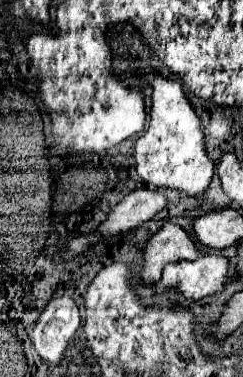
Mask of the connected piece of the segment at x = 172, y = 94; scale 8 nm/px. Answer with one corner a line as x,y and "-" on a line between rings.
146,71
144,79
152,85
154,89
152,101
156,103
152,105
152,113
150,113
152,119
150,119
148,131
136,141
136,147
134,147
138,173
144,181
156,187
176,189
188,197
196,197
208,189
214,175
214,163
206,155
200,119
190,107
188,99
184,97
180,83
158,77
152,71

